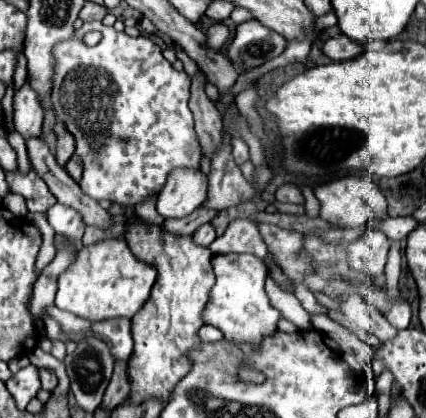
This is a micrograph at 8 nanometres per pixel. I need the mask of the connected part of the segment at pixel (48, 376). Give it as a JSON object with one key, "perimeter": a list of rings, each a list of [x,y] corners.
{"perimeter":[[[41,369],[41,387],[49,392],[53,391],[58,384],[58,378],[51,369]]]}

